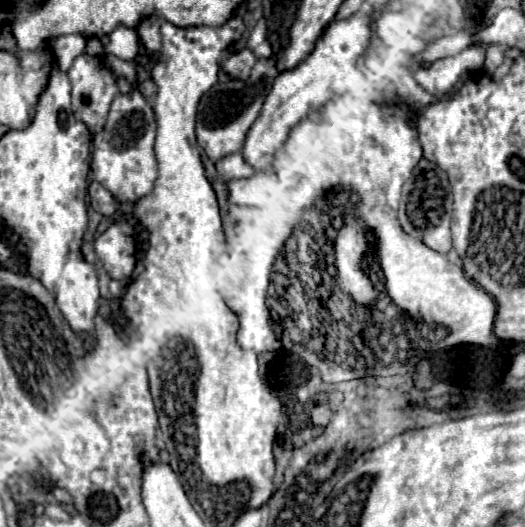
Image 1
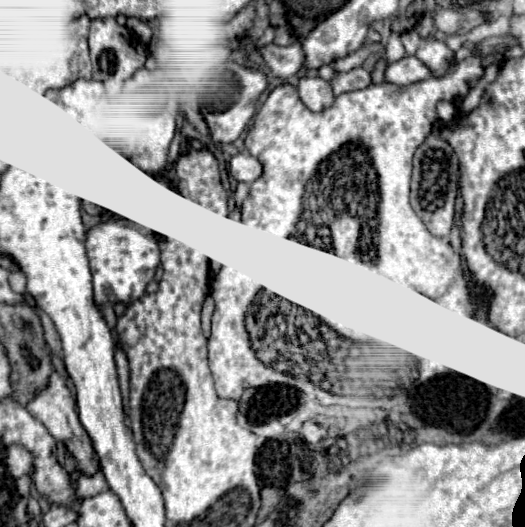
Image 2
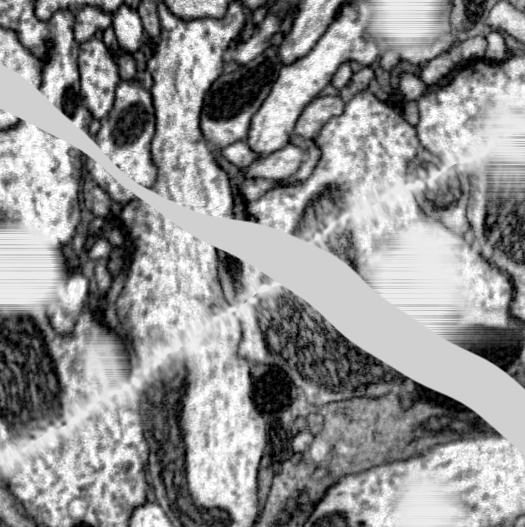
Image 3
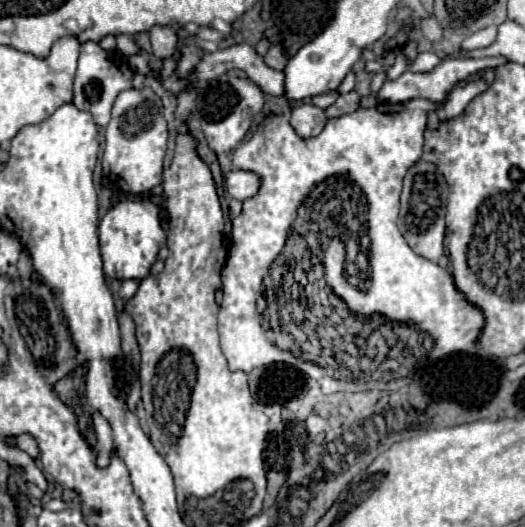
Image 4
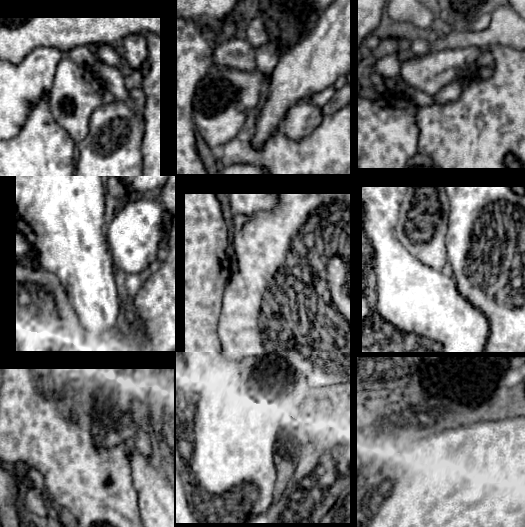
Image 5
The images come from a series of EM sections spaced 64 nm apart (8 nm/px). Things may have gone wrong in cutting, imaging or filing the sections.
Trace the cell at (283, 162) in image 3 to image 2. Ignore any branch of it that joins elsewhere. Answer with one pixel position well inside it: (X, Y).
(245, 169)

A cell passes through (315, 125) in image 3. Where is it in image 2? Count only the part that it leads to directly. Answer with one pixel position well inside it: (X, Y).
(319, 95)

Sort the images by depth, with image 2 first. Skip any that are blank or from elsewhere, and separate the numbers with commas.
2, 4, 5, 1, 3

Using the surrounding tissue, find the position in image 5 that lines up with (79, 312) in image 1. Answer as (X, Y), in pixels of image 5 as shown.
(93, 302)

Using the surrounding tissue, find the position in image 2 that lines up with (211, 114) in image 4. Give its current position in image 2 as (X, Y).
(217, 102)

